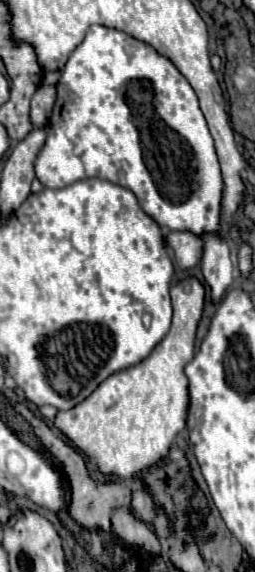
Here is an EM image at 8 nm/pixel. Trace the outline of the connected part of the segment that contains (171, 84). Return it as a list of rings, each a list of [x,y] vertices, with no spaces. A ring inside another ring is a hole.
[[[98,24],[90,26],[82,44],[72,52],[62,70],[58,98],[46,132],[46,142],[34,162],[36,178],[44,188],[56,190],[84,178],[102,178],[132,190],[140,208],[162,228],[192,232],[194,236],[202,238],[202,274],[212,288],[214,302],[222,300],[224,292],[232,284],[234,272],[230,244],[220,236],[224,180],[220,174],[214,140],[200,110],[198,98],[182,72],[166,56],[156,52],[150,44],[134,40],[126,32]],[[130,80],[136,80],[136,110],[126,92],[126,84]],[[146,160],[158,160],[158,164],[146,166]]]

